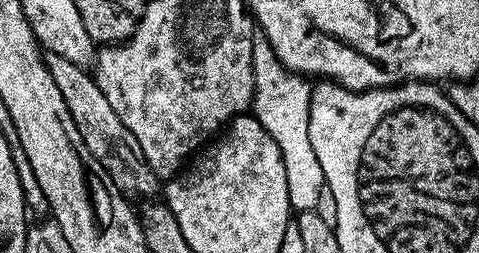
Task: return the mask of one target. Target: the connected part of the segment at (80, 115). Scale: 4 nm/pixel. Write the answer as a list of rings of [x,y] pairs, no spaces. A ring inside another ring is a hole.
[[[47,53],[44,59],[72,114],[72,122],[76,122],[76,130],[80,130],[80,138],[84,138],[84,146],[88,146],[92,158],[96,158],[96,162],[100,162],[100,166],[108,170],[108,178],[112,178],[112,182],[122,193],[131,197],[157,197],[154,195],[157,192],[159,195],[160,177],[154,173],[152,166],[148,166],[140,150],[140,142],[136,142],[132,130],[128,130],[128,126],[120,122],[116,110],[112,110],[108,98],[104,98],[104,90],[100,90],[93,75],[85,67],[72,63],[62,56]]]

